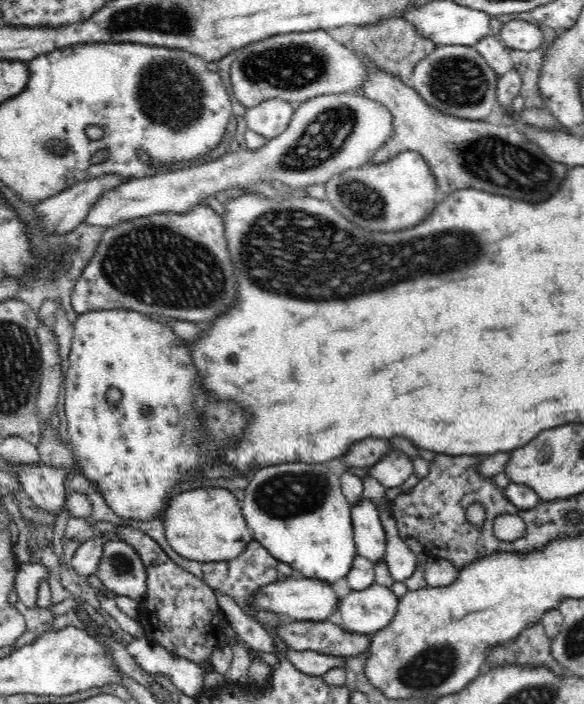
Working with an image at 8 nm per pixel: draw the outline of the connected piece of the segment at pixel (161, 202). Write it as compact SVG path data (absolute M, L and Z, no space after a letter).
M352 92L318 96L296 105L296 108L288 129L269 139L262 148L226 153L208 164L198 164L186 170L164 171L150 177L126 180L100 194L82 218L82 223L107 229L122 220L158 212L186 212L190 206L204 203L206 196L215 196L228 188L242 191L258 180L278 180L297 193L304 192L308 184L323 185L334 172L358 169L372 161L378 146L388 141L393 132L392 116L382 104Z

